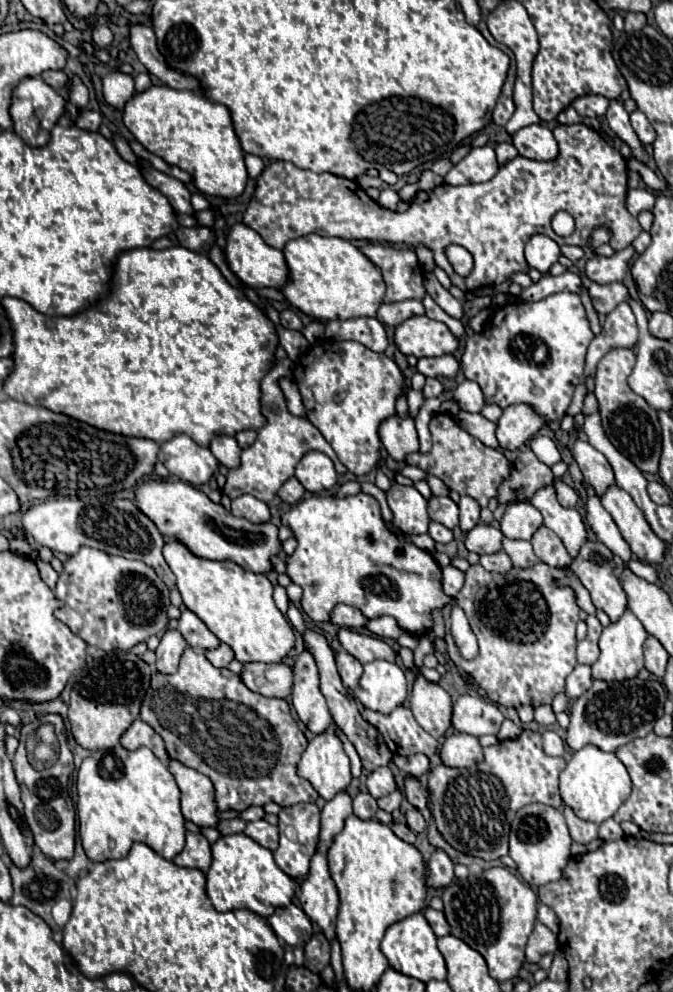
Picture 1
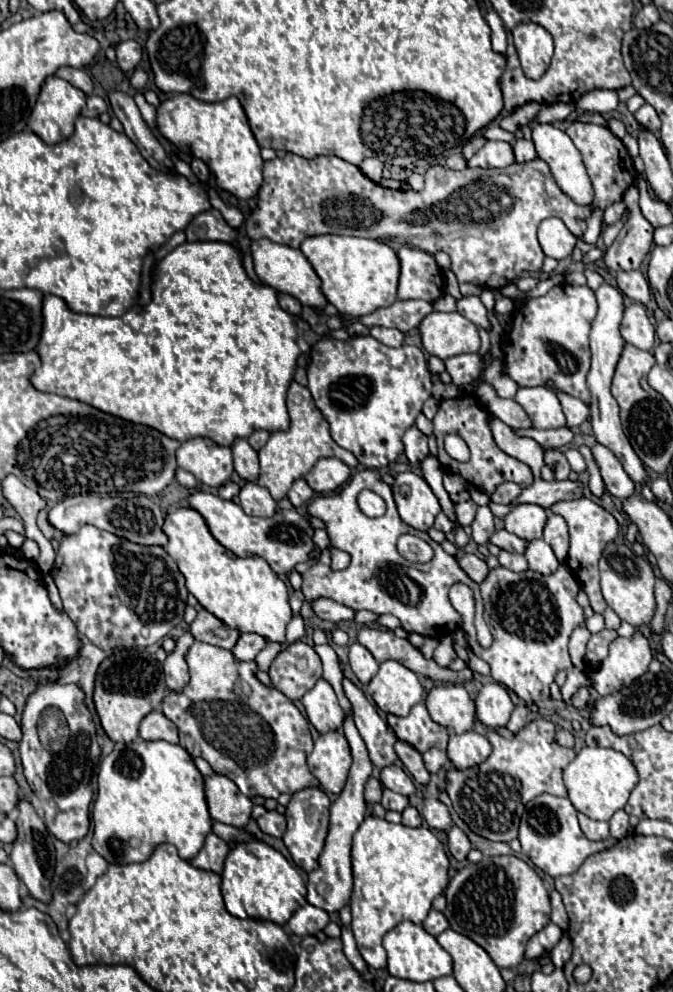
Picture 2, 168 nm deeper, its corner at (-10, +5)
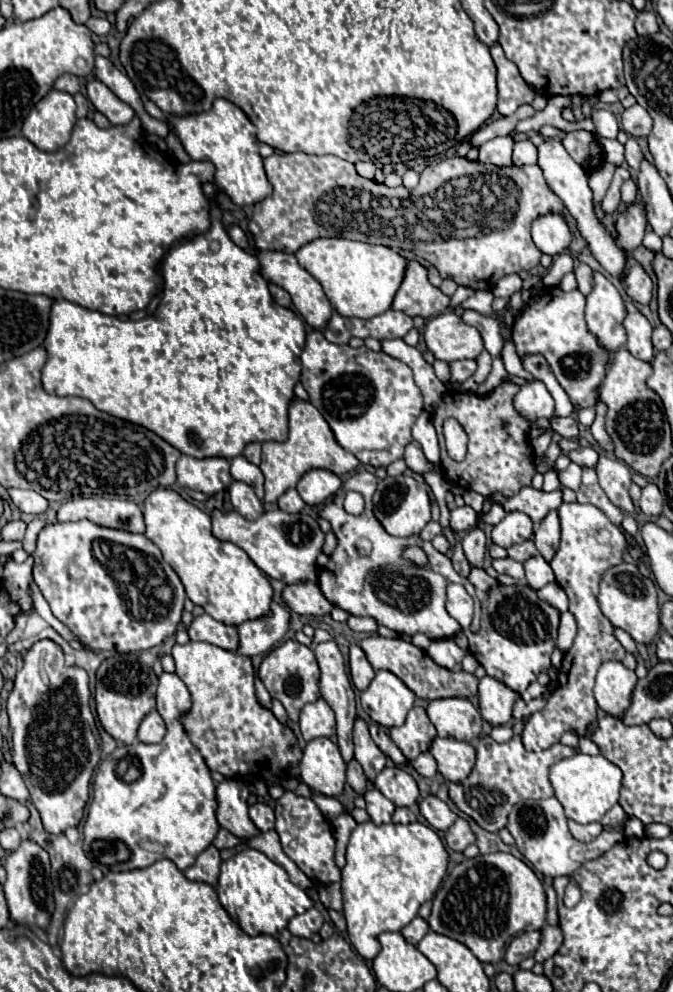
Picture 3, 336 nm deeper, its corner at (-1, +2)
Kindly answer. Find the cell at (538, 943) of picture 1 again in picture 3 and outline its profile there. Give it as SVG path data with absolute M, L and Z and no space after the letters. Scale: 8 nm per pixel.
M540 930L524 932L524 934L516 936L516 938L510 942L504 960L506 960L508 964L512 964L512 966L518 966L522 960L530 958L530 956L538 950L540 938L542 938L542 932L540 932Z

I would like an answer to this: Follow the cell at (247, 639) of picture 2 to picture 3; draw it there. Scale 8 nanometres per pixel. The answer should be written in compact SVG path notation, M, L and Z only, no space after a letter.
M272 602L272 616L258 618L254 622L244 622L238 626L240 646L238 654L242 656L256 656L266 654L280 642L290 626L290 614L283 605Z

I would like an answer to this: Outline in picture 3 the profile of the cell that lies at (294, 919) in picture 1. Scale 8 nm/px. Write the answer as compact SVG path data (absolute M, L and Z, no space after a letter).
M310 908L306 910L304 914L300 916L294 916L290 922L288 922L288 930L292 936L300 936L300 938L312 938L324 924L324 918L322 914L316 910L316 908Z

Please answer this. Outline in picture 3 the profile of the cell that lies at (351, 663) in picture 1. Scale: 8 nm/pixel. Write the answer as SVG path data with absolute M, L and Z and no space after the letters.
M350 646L350 676L352 676L352 682L354 686L362 692L366 690L366 686L370 684L370 680L374 678L374 668L370 666L370 662L366 660L366 654L362 652L360 646Z

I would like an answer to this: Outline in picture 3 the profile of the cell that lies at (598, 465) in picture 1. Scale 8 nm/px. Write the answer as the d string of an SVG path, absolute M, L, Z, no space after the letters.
M600 456L598 464L596 464L596 474L598 474L600 486L606 492L606 496L610 498L610 502L614 506L618 506L620 510L632 512L634 504L628 496L628 488L632 484L632 480L630 480L628 466L616 458Z

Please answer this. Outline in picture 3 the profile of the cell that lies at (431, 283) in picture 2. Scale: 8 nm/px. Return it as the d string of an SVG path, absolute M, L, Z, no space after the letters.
M408 260L404 280L394 296L392 308L406 314L434 318L448 310L450 298L432 286L428 280L428 270L418 260Z

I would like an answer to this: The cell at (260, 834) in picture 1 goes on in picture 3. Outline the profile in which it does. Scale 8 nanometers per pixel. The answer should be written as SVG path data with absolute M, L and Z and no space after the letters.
M254 804L250 806L250 818L252 822L256 824L256 828L260 832L268 832L268 830L274 830L274 810L266 804Z

